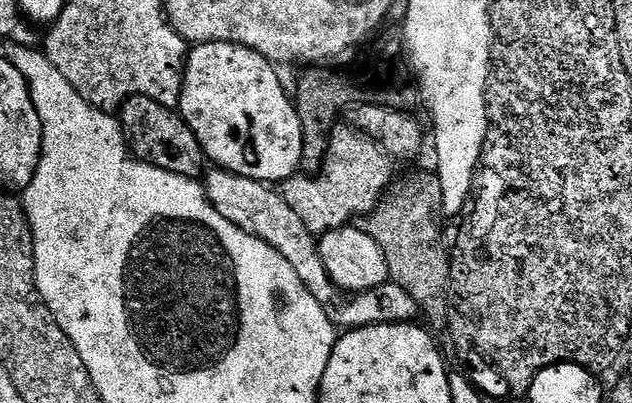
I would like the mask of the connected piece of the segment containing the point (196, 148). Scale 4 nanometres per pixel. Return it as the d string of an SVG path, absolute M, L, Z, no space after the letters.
M131 96L119 107L119 122L123 134L128 140L128 148L138 161L155 165L159 169L194 178L201 167L203 152L199 140L192 129L184 123L182 116L176 111L165 108L159 101L149 96Z

